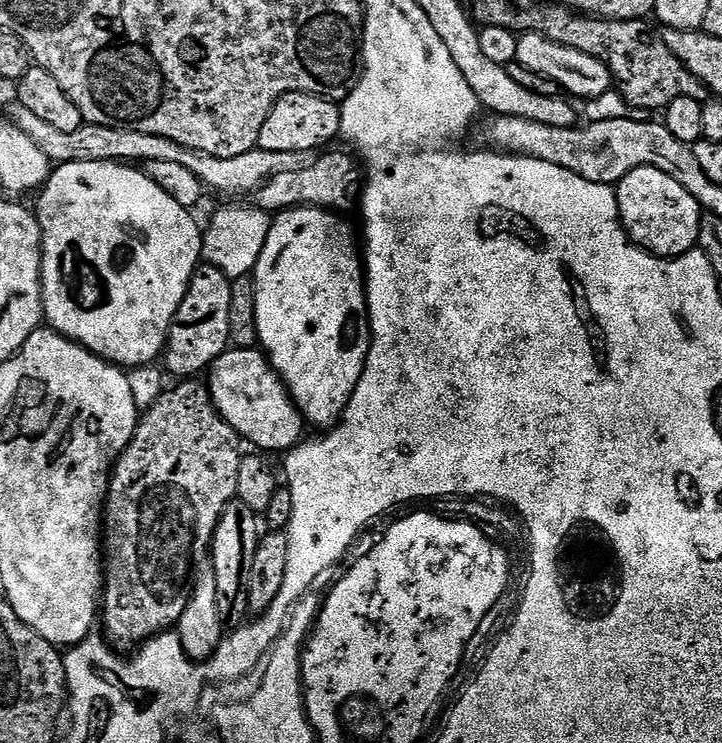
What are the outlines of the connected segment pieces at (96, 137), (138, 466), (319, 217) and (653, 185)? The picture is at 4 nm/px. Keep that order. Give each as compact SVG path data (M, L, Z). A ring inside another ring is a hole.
M12 102L6 116L18 126L18 130L22 130L22 134L26 134L26 138L30 138L30 142L34 142L34 146L38 146L38 150L42 150L42 154L46 154L46 158L53 165L59 166L70 162L110 162L111 160L117 162L179 162L203 182L205 189L212 191L213 188L216 192L255 193L266 181L274 178L274 174L282 174L286 170L302 170L302 166L311 164L314 159L313 153L310 152L279 152L278 150L262 150L258 146L246 154L238 154L238 158L214 158L178 146L176 142L170 142L168 138L158 138L156 134L138 134L138 130L122 130L114 126L98 126L97 124L83 123L78 130L63 131L42 122L42 118L38 118L32 111L26 110L26 106L22 106L18 102Z
M184 378L172 389L161 391L158 402L150 406L136 421L134 438L126 446L126 450L116 461L112 469L112 478L108 481L108 499L104 502L102 517L102 556L104 559L104 591L102 593L102 624L103 635L109 644L117 650L123 648L135 649L146 640L159 636L162 632L175 629L180 623L182 614L192 597L194 587L194 573L197 571L196 560L207 561L212 551L212 539L216 533L218 522L228 505L237 499L238 470L242 457L242 441L240 435L220 416L220 411L214 406L212 395L208 392L207 383L200 378Z
M288 208L285 212L277 212L272 216L272 225L270 230L266 234L266 246L262 246L262 254L258 254L258 262L254 269L254 279L256 281L256 325L258 326L258 344L262 349L265 356L268 358L268 363L272 365L272 369L275 372L280 373L280 379L284 381L284 385L287 386L289 394L292 396L292 401L296 404L296 409L300 411L301 416L309 425L312 424L316 428L324 428L320 430L328 430L333 426L340 423L346 406L350 402L350 398L354 394L354 390L358 386L358 382L362 378L362 370L366 366L366 358L368 357L368 351L372 345L372 332L368 328L368 293L364 291L364 265L362 263L362 252L358 247L358 236L352 233L350 225L344 221L343 215L337 214L335 211L326 208Z
M653 168L630 170L615 189L620 222L633 244L661 258L685 256L697 247L702 215L700 203L690 198L670 174L662 174L662 170Z

